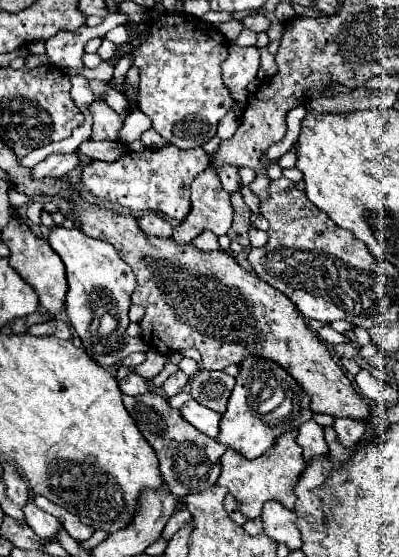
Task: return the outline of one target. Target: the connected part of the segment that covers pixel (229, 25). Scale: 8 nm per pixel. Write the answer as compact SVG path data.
M229 20L229 22L223 22L223 24L219 26L219 32L221 32L227 40L233 40L241 30L243 30L243 24L241 24L239 20Z

